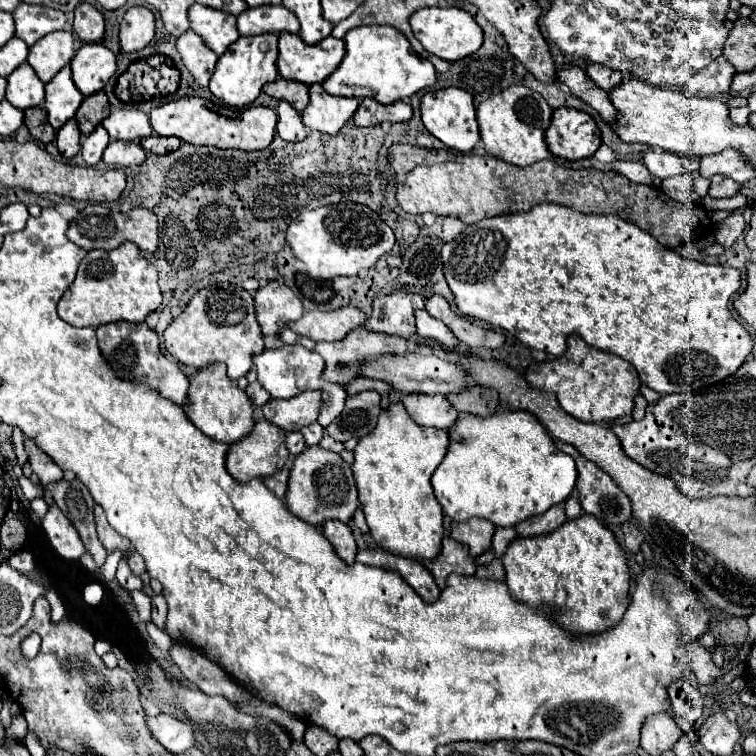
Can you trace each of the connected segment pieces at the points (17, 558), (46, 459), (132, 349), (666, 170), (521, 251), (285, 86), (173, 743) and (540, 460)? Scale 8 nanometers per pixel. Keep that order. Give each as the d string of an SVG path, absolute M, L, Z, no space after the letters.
M22 550L22 552L14 552L14 556L8 560L12 568L16 568L18 572L26 574L26 572L32 572L34 568L34 556L28 552L28 550Z
M24 438L24 448L28 452L28 462L34 470L34 474L42 480L42 484L48 484L48 482L56 482L64 476L64 472L58 468L58 464L54 464L50 460L50 456L46 456L36 444L34 440L30 438Z
M110 322L100 328L96 328L98 346L102 356L106 358L106 364L116 372L120 380L128 380L134 384L144 384L154 388L160 396L168 398L170 402L178 406L188 404L188 378L180 370L180 366L172 360L168 360L160 350L160 340L154 330L148 328L146 322L130 324L130 322Z
M652 150L646 152L642 162L648 166L650 174L658 176L658 178L672 178L678 174L678 156L676 154L668 154L662 150Z
M538 204L528 212L500 214L500 216L486 218L482 222L466 226L464 232L456 240L444 244L442 262L444 262L446 282L454 294L454 304L458 306L460 314L488 322L494 328L508 330L522 344L542 350L552 356L562 356L562 352L566 350L566 338L576 332L586 340L586 344L628 360L636 368L640 382L658 394L700 390L704 386L716 384L716 382L724 380L726 376L734 374L752 352L752 338L750 338L748 330L732 316L732 312L728 308L730 298L740 288L740 272L736 268L728 268L728 266L720 266L720 264L712 266L712 264L704 264L704 262L688 260L688 258L676 254L674 250L662 246L650 232L646 232L630 222L624 222L618 216L592 216L592 214L582 214L582 212L576 212L576 210L558 206L558 204Z
M274 80L264 84L262 88L268 96L276 98L276 100L286 100L290 102L298 112L302 112L308 104L308 86L306 84L298 84L294 80Z
M160 714L156 718L148 716L146 720L148 720L148 728L152 736L172 754L182 754L188 748L192 748L196 742L194 728L188 722L178 720L172 714Z
M496 412L486 418L460 414L456 424L448 430L448 438L450 446L444 460L432 474L432 488L444 512L452 520L462 522L478 516L494 522L496 526L514 526L530 516L546 512L554 504L562 504L574 490L576 466L572 456L560 452L548 430L542 428L530 412Z

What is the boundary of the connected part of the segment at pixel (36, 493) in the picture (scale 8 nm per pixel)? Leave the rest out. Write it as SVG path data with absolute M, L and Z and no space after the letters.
M22 476L22 478L18 478L18 482L20 482L20 488L22 488L22 492L24 492L24 496L28 500L34 500L34 498L42 498L44 496L44 488L38 486L38 484L34 484L30 478Z

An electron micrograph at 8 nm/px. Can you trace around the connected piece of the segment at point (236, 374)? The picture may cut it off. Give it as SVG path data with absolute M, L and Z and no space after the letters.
M232 284L202 288L186 310L164 330L164 348L178 364L202 370L210 364L224 362L228 366L228 378L238 380L246 376L252 366L252 354L264 350L264 336L256 324L252 296Z

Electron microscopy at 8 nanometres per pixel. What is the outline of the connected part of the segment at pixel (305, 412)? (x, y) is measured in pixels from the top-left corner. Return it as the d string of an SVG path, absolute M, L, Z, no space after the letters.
M302 392L290 400L270 400L262 406L262 414L268 422L286 432L294 432L318 420L322 406L322 392Z

